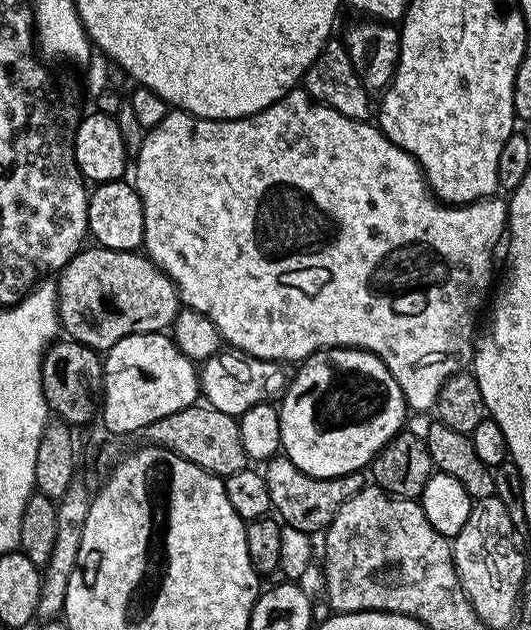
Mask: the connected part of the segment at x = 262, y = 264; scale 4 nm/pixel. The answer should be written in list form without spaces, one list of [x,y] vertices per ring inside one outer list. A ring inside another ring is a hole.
[[[302,87],[291,89],[282,99],[278,99],[278,103],[274,103],[254,115],[230,119],[229,121],[202,119],[189,113],[169,111],[166,119],[162,119],[162,123],[158,123],[158,127],[145,132],[141,149],[134,157],[134,169],[135,165],[136,178],[134,178],[134,184],[138,195],[142,199],[142,215],[144,216],[143,252],[175,283],[176,293],[180,296],[181,302],[187,308],[206,315],[206,319],[210,319],[210,323],[214,323],[214,327],[218,327],[221,342],[228,344],[229,341],[232,344],[229,346],[233,350],[239,351],[248,357],[257,357],[258,359],[270,359],[271,361],[281,363],[289,363],[288,361],[299,363],[310,354],[317,353],[319,349],[339,349],[341,347],[346,349],[364,349],[367,353],[372,353],[378,359],[382,359],[382,363],[386,363],[390,375],[394,375],[394,379],[398,379],[398,387],[402,387],[402,395],[406,399],[409,410],[416,412],[417,409],[420,413],[426,412],[427,409],[429,412],[435,406],[438,395],[446,383],[446,379],[450,379],[454,373],[465,372],[471,366],[474,356],[474,341],[472,345],[472,336],[476,333],[476,316],[479,315],[480,308],[484,305],[484,296],[487,295],[488,288],[492,285],[492,260],[496,257],[496,248],[499,245],[501,248],[508,228],[508,206],[503,200],[499,201],[499,196],[485,197],[482,201],[472,201],[468,205],[445,205],[428,188],[428,182],[424,180],[424,171],[416,160],[406,151],[402,151],[402,147],[395,145],[380,128],[368,121],[355,121],[354,119],[346,119],[346,115],[338,115],[338,111],[318,103]]]

